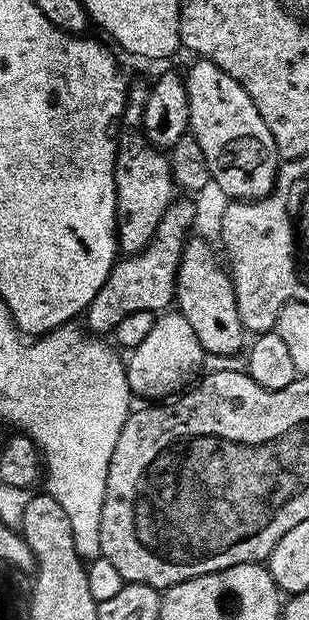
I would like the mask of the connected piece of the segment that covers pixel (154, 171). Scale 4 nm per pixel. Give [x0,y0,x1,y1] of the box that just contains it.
[116,83,178,256]

